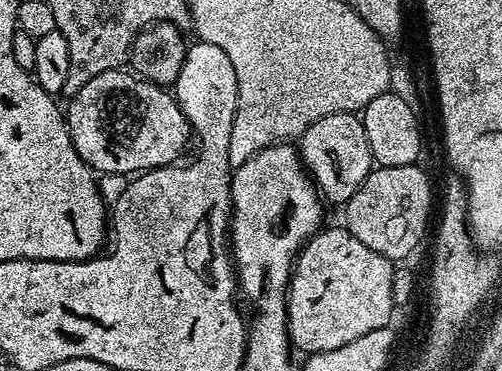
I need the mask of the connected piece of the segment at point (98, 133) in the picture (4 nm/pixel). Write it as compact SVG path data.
M128 69L107 71L98 73L98 77L90 77L90 81L86 81L86 85L82 85L82 89L78 89L78 93L67 102L68 132L74 149L84 164L96 173L132 177L137 173L152 171L155 167L175 164L179 160L176 158L187 149L188 138L194 135L193 124L182 113L175 94L167 86L142 79Z

